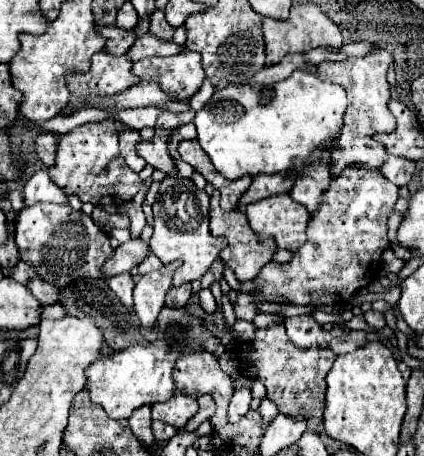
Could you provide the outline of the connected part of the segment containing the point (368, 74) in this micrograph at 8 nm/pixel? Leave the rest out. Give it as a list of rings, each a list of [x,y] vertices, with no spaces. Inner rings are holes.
[[[376,48],[372,54],[364,58],[348,58],[342,62],[320,62],[316,74],[322,80],[338,82],[348,92],[348,108],[344,112],[344,126],[340,130],[340,138],[330,150],[332,156],[332,176],[336,176],[344,166],[366,166],[366,168],[380,168],[386,160],[386,150],[380,142],[376,142],[372,136],[376,132],[392,132],[396,128],[396,120],[388,110],[390,100],[390,86],[386,82],[388,68],[392,64],[390,52]]]

